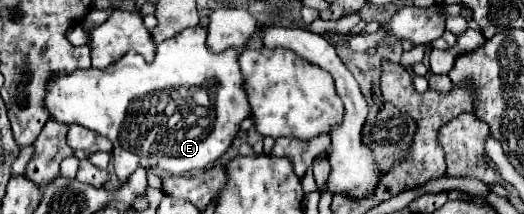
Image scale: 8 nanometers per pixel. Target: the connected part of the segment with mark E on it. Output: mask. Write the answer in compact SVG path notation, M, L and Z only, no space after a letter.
M190 26L190 28L182 30L182 32L178 32L176 36L160 42L156 46L154 62L146 62L136 52L128 52L126 56L122 56L120 60L116 60L114 64L110 64L104 70L96 70L96 68L82 70L82 68L78 68L74 72L56 72L46 82L44 108L48 110L52 120L56 120L60 124L68 124L68 126L70 124L80 124L80 126L84 126L84 128L88 128L92 132L98 132L100 136L106 136L114 144L114 174L118 176L120 184L124 184L136 168L160 168L166 174L176 174L176 176L178 174L192 174L196 170L206 170L210 164L214 164L218 158L222 158L222 154L230 148L230 144L238 136L240 124L250 116L250 102L248 102L248 96L246 96L246 90L244 90L244 76L242 76L242 70L240 70L240 64L238 64L238 58L240 58L242 52L236 50L236 48L228 48L224 52L212 52L206 46L206 38L208 38L208 28L204 28L204 26Z

